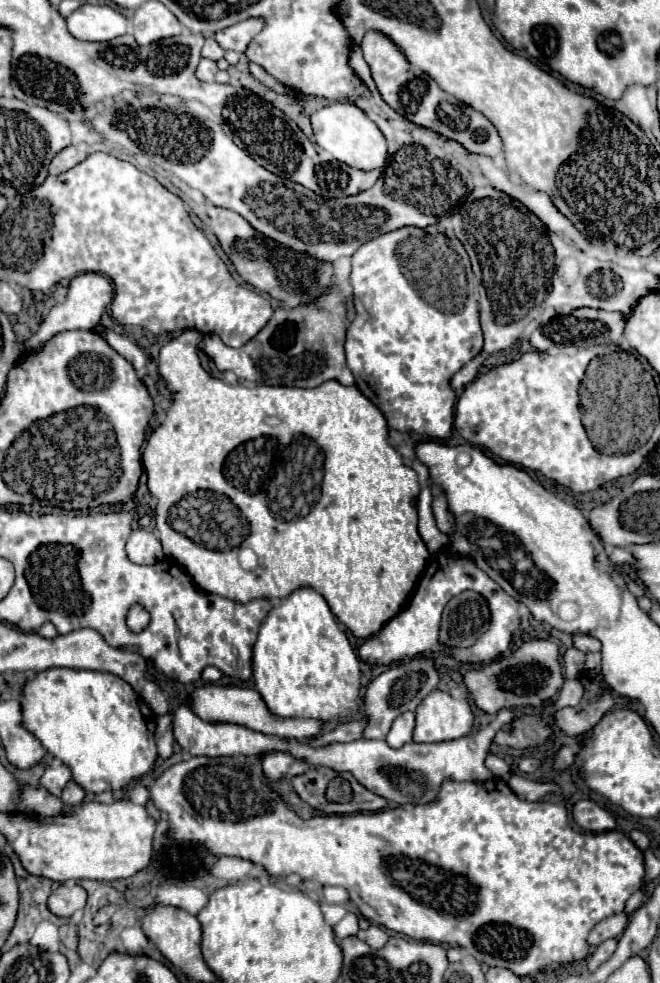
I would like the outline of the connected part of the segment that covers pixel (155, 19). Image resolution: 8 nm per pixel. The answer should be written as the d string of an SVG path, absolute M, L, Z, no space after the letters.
M146 1L132 17L132 35L138 45L150 45L158 39L174 37L182 33L178 17L160 1Z

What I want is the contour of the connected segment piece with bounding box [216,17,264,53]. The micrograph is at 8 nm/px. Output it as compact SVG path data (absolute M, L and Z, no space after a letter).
M252 17L248 21L240 21L228 29L222 29L216 33L216 41L222 49L232 49L236 53L244 53L250 39L264 27L262 17Z

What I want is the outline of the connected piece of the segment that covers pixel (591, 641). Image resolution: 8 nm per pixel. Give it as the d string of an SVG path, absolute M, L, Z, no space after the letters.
M578 633L578 635L574 635L574 647L580 649L582 653L588 653L588 651L600 651L602 645L600 645L600 641L596 641L596 637Z

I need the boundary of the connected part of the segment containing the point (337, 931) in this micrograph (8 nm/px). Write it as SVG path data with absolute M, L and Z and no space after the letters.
M348 913L340 923L334 925L334 935L338 939L344 939L344 937L352 937L358 933L358 919L354 913Z

